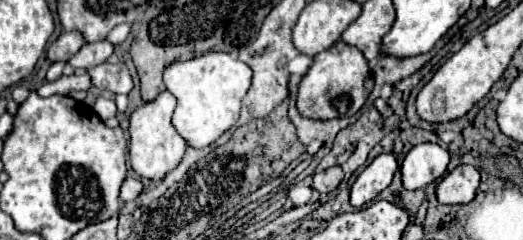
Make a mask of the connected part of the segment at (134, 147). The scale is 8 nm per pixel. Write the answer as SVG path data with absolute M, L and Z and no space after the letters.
M162 92L156 100L144 102L130 116L130 164L140 178L162 180L168 172L172 172L180 164L188 148L186 140L182 140L182 136L174 132L174 126L170 122L174 106L176 106L174 96L170 96L170 92Z

